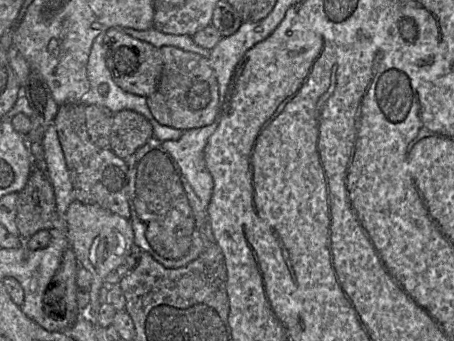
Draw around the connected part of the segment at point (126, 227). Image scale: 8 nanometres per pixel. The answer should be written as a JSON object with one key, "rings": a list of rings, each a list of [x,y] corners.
{"rings":[[[74,200],[65,214],[65,230],[67,230],[69,246],[74,251],[79,265],[92,274],[87,316],[96,324],[96,317],[101,307],[100,289],[104,285],[105,277],[123,263],[132,246],[135,245],[133,229],[130,220],[99,206]]]}

